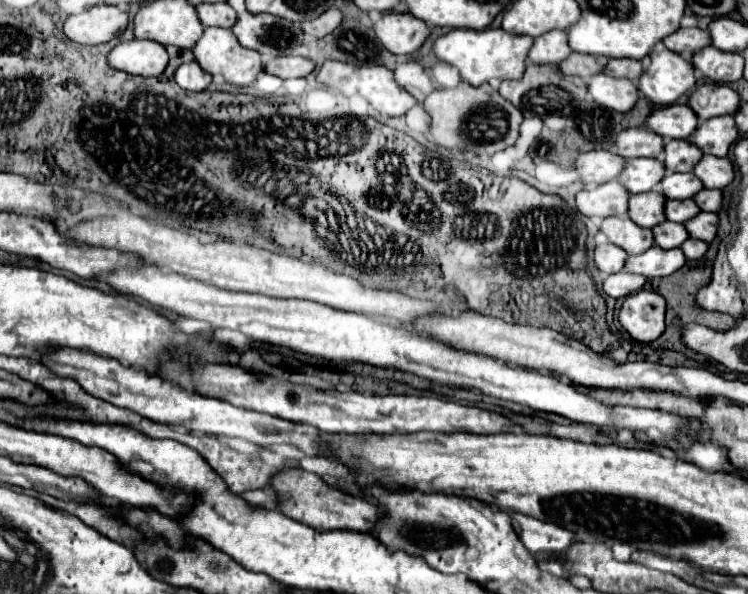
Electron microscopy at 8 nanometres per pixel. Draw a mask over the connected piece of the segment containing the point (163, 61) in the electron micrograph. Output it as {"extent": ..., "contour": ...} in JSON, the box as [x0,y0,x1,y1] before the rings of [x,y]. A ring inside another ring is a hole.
{"extent":[108,39,168,77],"contour":[[[134,39],[116,45],[108,55],[108,63],[130,75],[156,77],[166,69],[168,53],[156,41]]]}

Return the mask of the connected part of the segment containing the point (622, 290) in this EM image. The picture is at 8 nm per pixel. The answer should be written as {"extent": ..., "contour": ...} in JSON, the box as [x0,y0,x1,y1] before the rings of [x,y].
{"extent":[604,271,648,299],"contour":[[[620,271],[620,273],[608,275],[608,277],[604,279],[604,291],[606,291],[610,297],[620,299],[620,297],[628,297],[628,295],[640,291],[646,281],[648,281],[646,277],[640,277],[640,275],[628,273],[628,271]]]}

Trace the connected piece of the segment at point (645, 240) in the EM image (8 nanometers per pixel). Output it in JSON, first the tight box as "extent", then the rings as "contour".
{"extent":[602,217,654,255],"contour":[[[608,217],[602,223],[602,233],[628,255],[640,255],[654,245],[652,229],[640,227],[628,217]]]}

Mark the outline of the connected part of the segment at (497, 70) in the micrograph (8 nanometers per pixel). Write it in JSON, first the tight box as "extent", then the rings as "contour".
{"extent":[434,29,532,85],"contour":[[[454,29],[434,43],[434,53],[438,59],[460,69],[462,79],[470,85],[499,85],[504,79],[520,79],[526,69],[528,49],[532,47],[532,37],[504,33],[504,29]]]}

